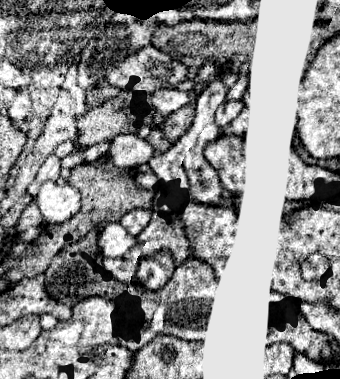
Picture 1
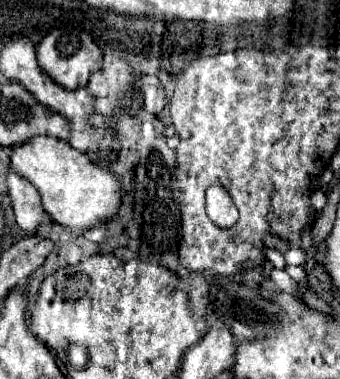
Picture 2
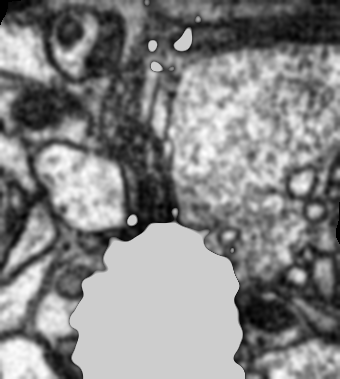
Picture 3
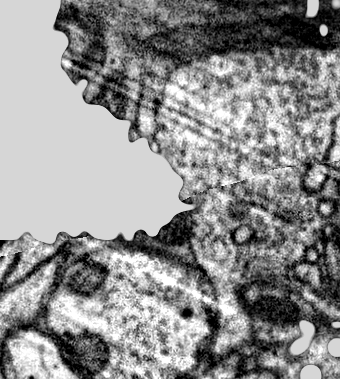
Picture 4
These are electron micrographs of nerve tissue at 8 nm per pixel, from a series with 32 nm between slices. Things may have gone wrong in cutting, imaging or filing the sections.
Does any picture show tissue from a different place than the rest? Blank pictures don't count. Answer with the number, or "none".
1

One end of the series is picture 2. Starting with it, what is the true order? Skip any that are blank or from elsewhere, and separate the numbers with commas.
2, 4, 3

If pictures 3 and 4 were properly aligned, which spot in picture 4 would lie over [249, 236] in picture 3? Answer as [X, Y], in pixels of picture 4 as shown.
[262, 233]

